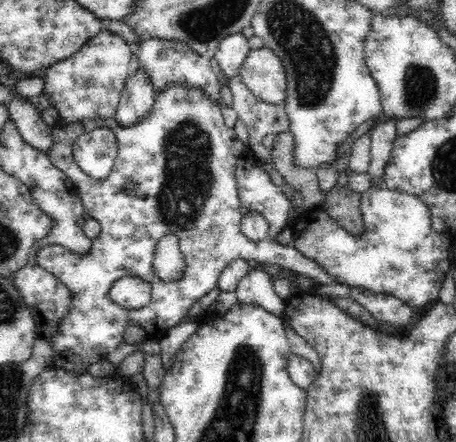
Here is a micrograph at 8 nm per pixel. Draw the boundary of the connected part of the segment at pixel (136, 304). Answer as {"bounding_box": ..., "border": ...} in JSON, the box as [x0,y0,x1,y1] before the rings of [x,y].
{"bounding_box":[107,276,152,310],"border":[[[125,276],[115,280],[107,295],[128,310],[139,310],[151,302],[152,289],[149,282],[135,276]]]}

